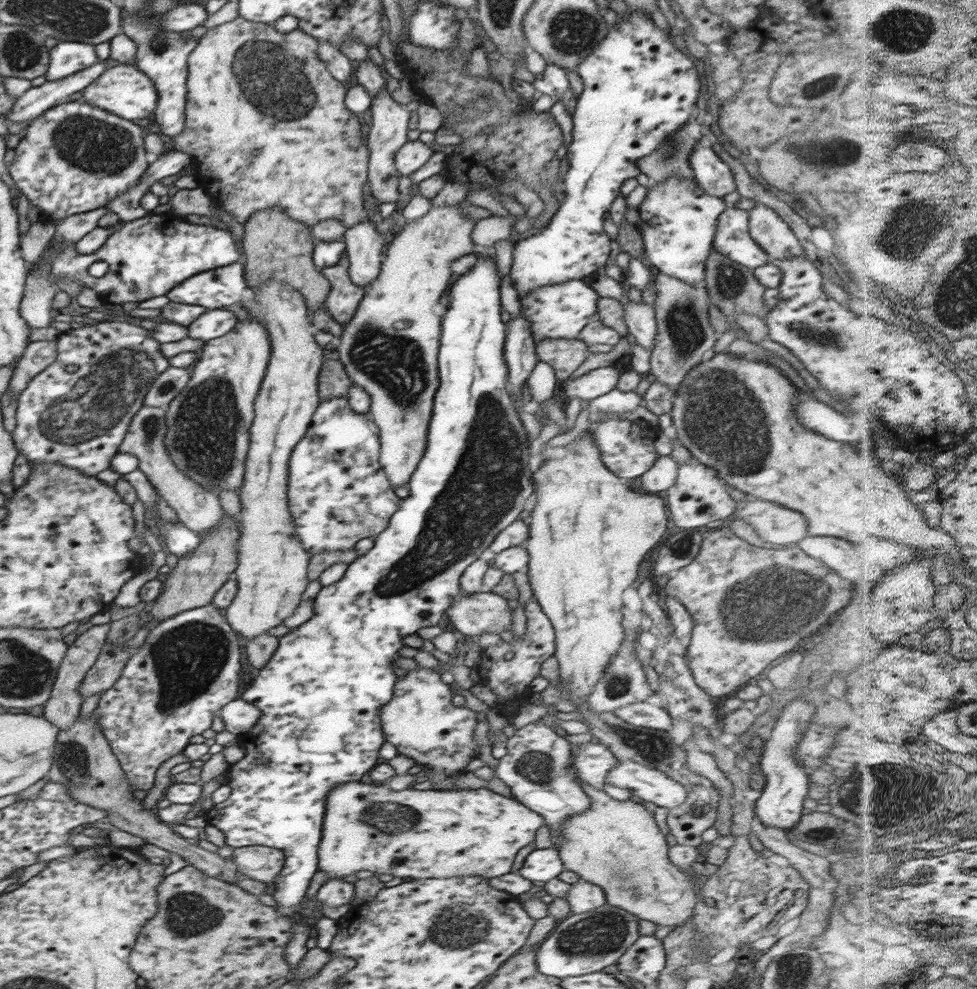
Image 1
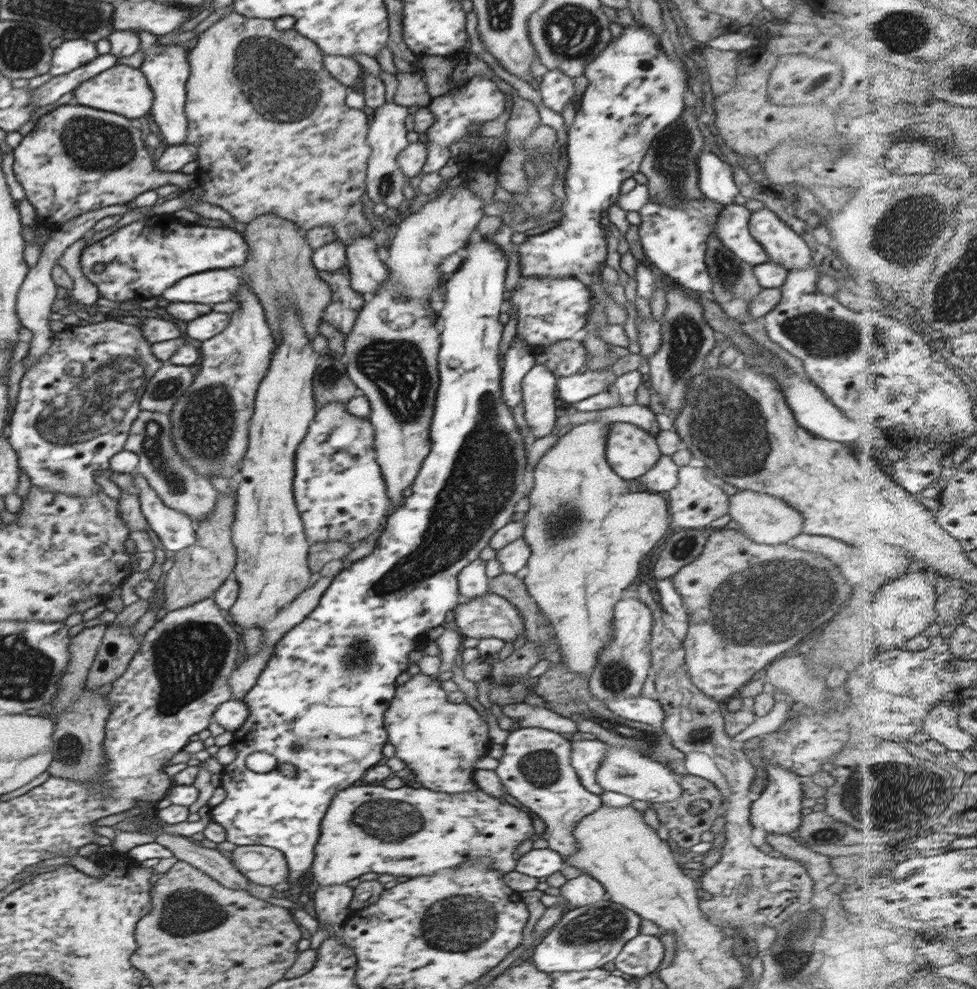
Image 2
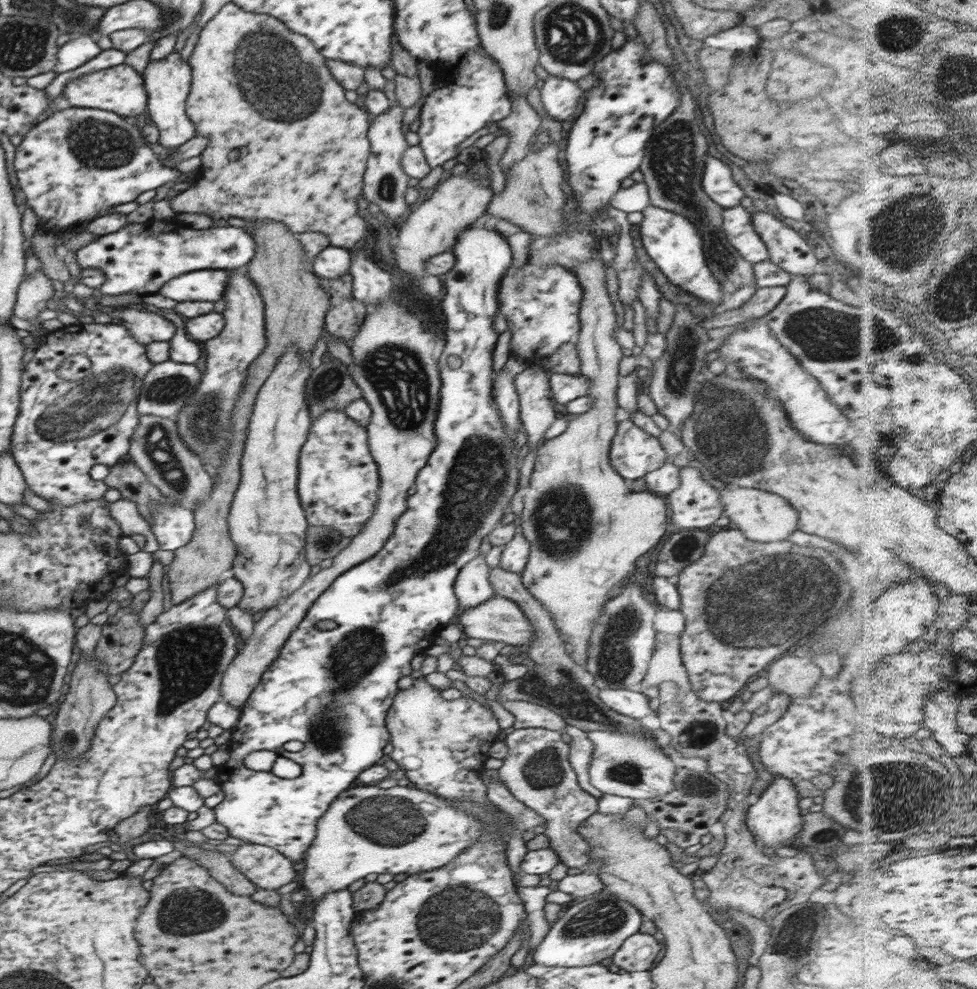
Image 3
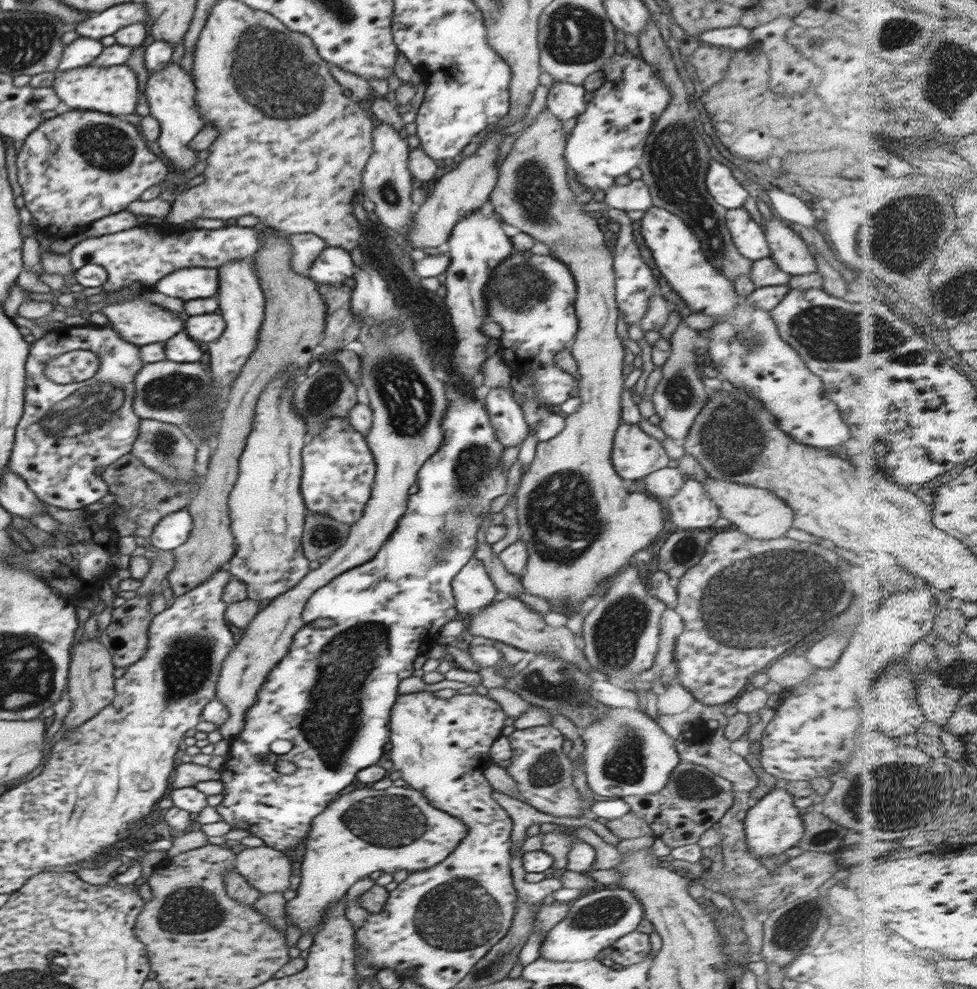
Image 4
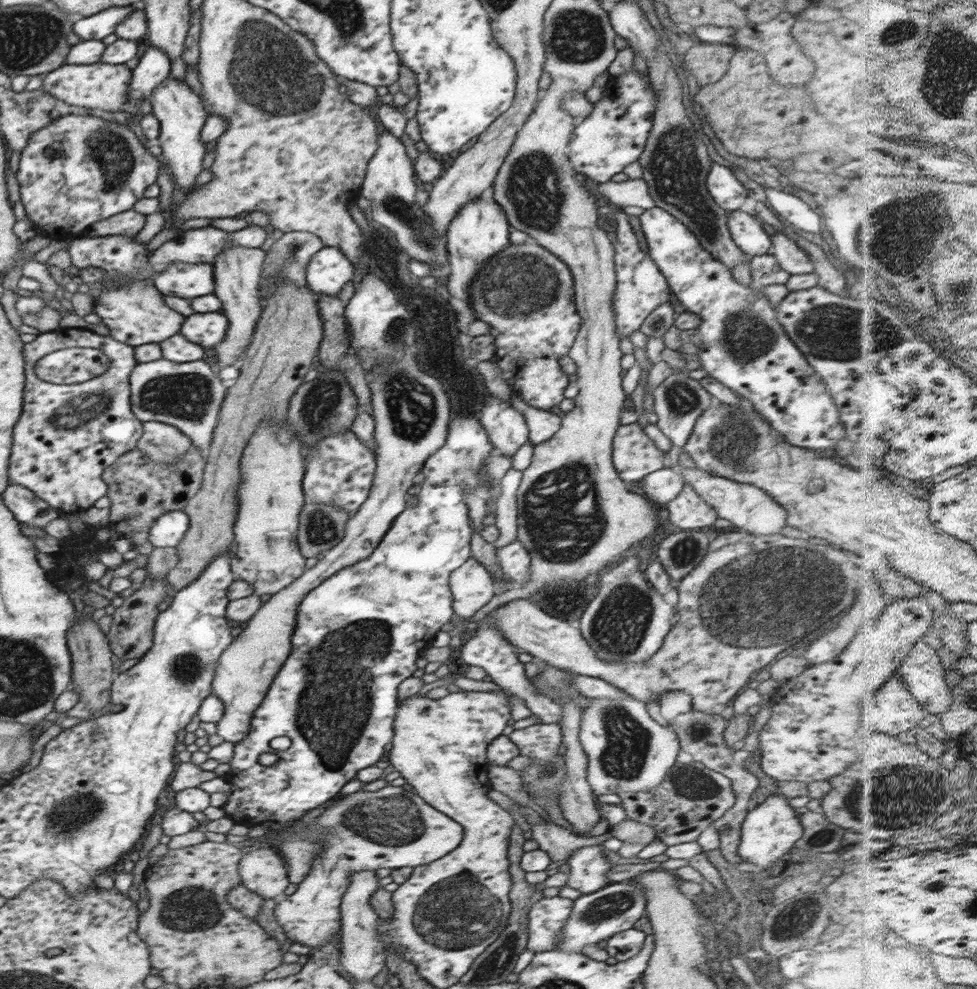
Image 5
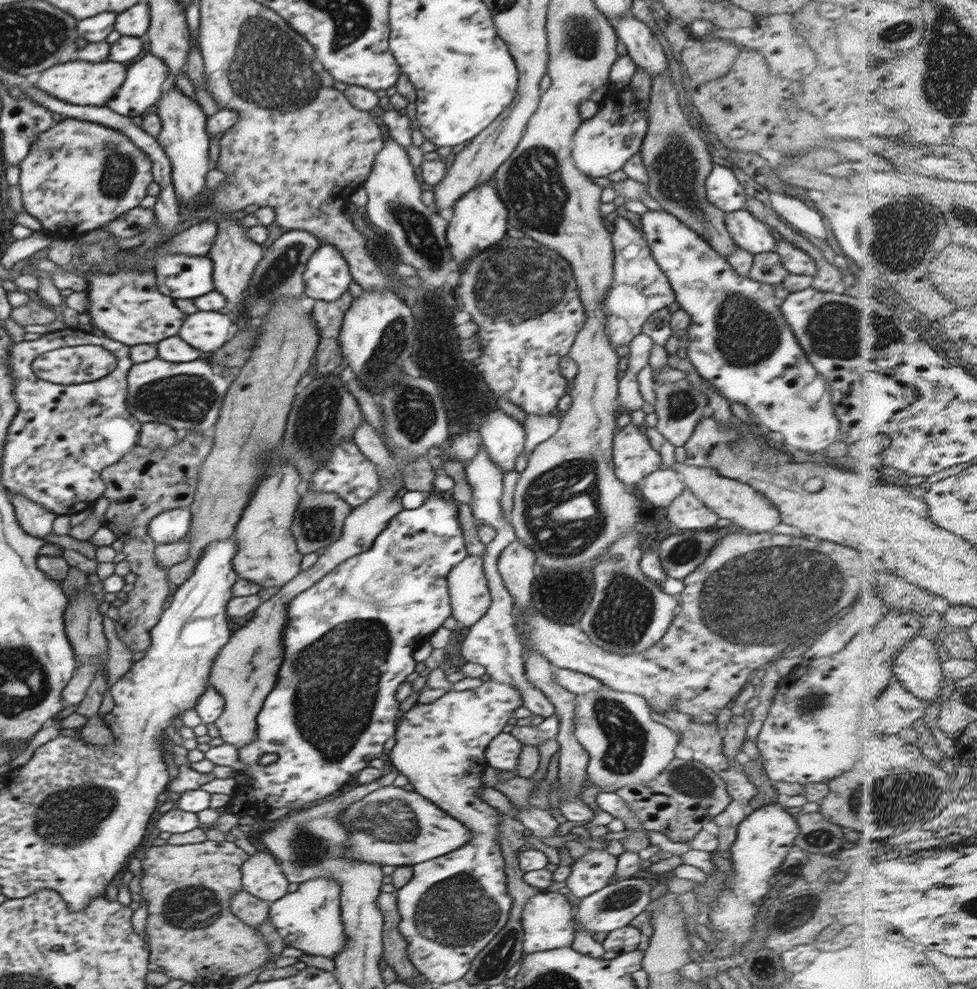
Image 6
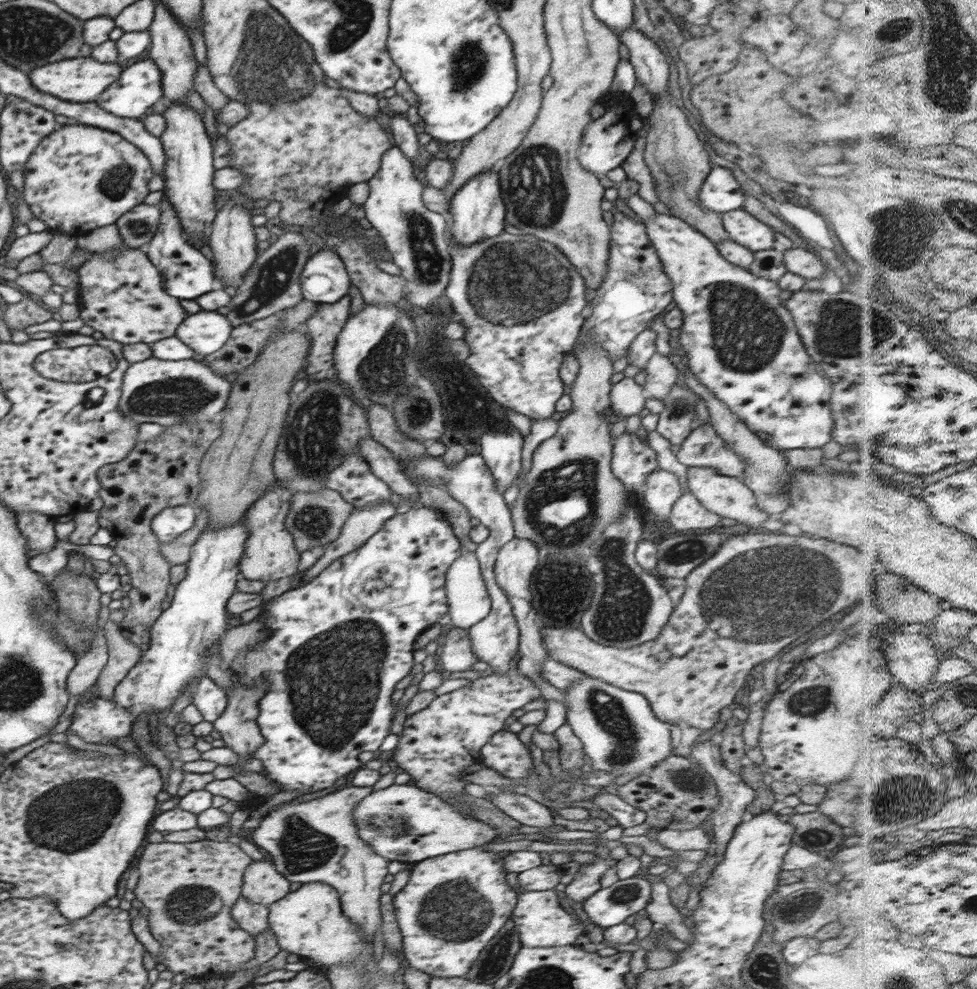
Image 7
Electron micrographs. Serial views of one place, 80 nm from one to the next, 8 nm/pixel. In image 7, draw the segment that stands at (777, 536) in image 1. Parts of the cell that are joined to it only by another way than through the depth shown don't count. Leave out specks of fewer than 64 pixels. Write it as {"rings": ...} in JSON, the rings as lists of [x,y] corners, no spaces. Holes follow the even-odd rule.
{"rings":[[[694,466],[688,467],[686,480],[689,492],[700,501],[700,504],[722,519],[730,518],[742,526],[762,528],[766,520],[773,518],[770,513],[764,512],[759,507],[755,494],[739,478],[722,476],[712,468]]]}

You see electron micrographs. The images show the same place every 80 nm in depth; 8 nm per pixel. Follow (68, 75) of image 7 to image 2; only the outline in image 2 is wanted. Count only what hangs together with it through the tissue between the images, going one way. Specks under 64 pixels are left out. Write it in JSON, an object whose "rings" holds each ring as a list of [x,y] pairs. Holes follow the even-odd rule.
{"rings":[[[116,65],[87,80],[73,90],[74,98],[72,103],[89,106],[93,109],[105,110],[114,114],[120,114],[133,121],[151,112],[154,93],[148,84],[147,78],[139,68],[128,65]]]}

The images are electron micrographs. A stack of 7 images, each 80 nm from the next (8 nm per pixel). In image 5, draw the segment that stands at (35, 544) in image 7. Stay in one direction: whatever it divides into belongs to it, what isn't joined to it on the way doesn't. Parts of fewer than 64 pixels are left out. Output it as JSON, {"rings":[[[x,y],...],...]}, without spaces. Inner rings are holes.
{"rings":[[[8,483],[2,497],[3,503],[19,523],[44,530],[59,517],[56,509],[21,484]]]}

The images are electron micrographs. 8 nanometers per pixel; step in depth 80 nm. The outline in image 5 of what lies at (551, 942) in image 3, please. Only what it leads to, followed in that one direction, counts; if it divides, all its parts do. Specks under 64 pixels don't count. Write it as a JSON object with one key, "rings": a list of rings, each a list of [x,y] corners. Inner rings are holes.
{"rings":[[[626,881],[610,883],[605,888],[586,895],[581,895],[573,902],[568,920],[564,923],[562,938],[558,949],[572,954],[582,953],[587,946],[598,945],[602,940],[610,940],[614,935],[632,929],[634,923],[645,915],[646,893],[636,883]]]}

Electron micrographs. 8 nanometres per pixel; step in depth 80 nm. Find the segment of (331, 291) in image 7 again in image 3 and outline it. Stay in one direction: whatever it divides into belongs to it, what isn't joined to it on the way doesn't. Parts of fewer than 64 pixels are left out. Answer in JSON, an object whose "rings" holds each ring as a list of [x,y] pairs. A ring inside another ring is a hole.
{"rings":[[[330,245],[316,255],[310,268],[318,278],[337,279],[349,272],[350,265],[350,250]]]}

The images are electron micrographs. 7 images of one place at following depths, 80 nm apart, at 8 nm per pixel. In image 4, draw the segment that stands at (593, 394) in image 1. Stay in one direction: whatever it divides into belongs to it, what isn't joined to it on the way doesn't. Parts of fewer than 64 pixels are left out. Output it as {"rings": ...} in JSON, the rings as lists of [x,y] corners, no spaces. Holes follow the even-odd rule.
{"rings":[[[530,250],[513,253],[493,270],[489,284],[485,286],[488,312],[487,321],[502,326],[500,352],[514,373],[527,374],[536,390],[536,398],[546,406],[562,405],[579,388],[574,376],[553,364],[556,353],[567,349],[579,332],[579,320],[575,313],[577,284],[570,269],[551,255],[534,255]]]}

